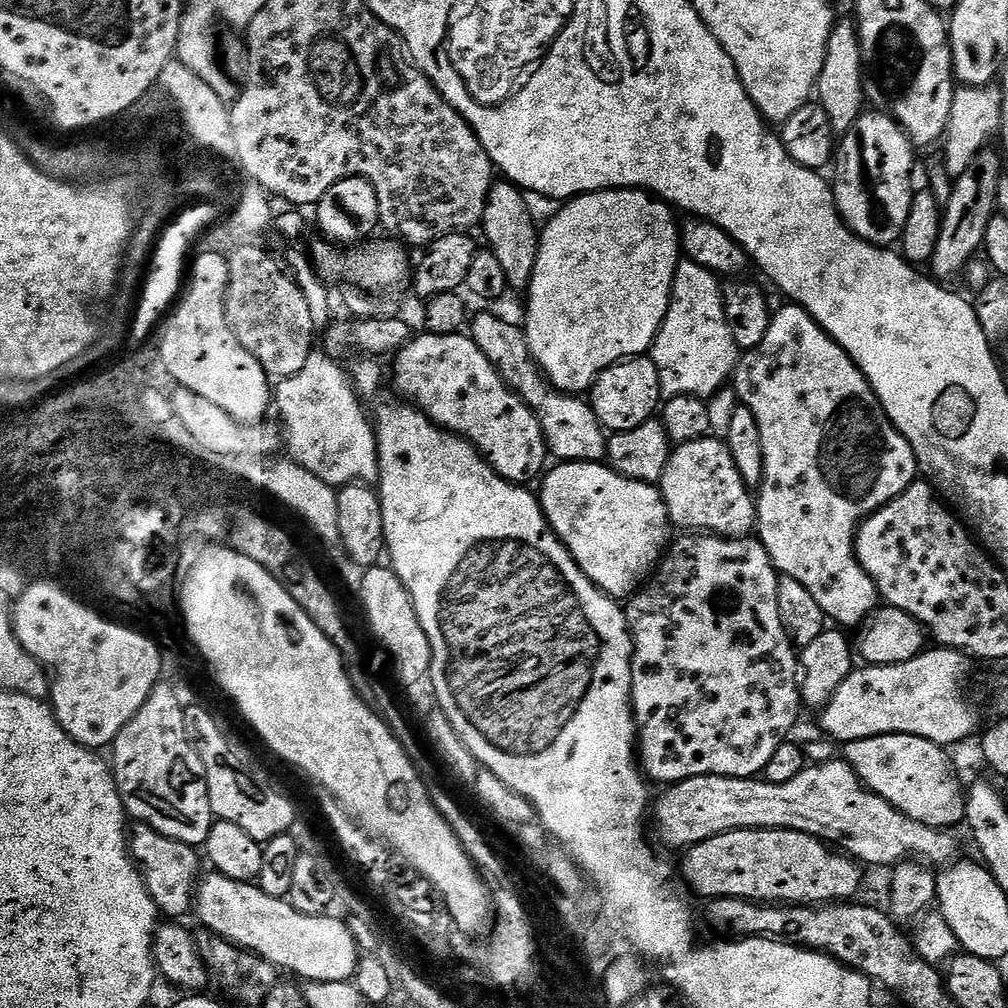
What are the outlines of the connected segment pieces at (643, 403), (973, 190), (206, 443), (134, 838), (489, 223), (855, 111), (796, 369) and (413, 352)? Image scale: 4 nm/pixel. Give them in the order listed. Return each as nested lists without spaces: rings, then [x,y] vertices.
[[[651,355],[633,356],[630,360],[610,366],[592,383],[590,403],[600,424],[609,433],[629,432],[642,422],[653,419],[662,404],[658,366],[654,366]]]
[[[992,148],[984,149],[967,167],[965,174],[955,177],[952,196],[942,210],[938,243],[930,261],[931,273],[940,280],[958,275],[975,252],[983,247],[986,228],[997,211],[997,196],[1002,177],[1002,162]]]
[[[176,386],[170,392],[173,414],[186,426],[186,432],[194,438],[202,450],[210,454],[220,455],[250,455],[257,458],[272,458],[276,451],[282,448],[282,432],[275,423],[261,422],[259,424],[240,424],[226,410],[218,410],[214,402],[194,394],[194,390]]]
[[[139,822],[131,825],[127,841],[128,851],[135,860],[137,868],[140,869],[146,890],[150,898],[154,898],[157,913],[164,915],[165,912],[168,915],[165,917],[168,918],[184,918],[180,916],[186,915],[187,912],[189,915],[194,904],[194,893],[198,887],[196,871],[200,868],[201,857],[197,849],[191,844],[166,838],[153,830],[150,825]]]
[[[511,182],[493,183],[485,204],[482,229],[488,239],[487,247],[498,258],[502,270],[506,270],[506,282],[509,289],[514,293],[523,293],[532,280],[534,262],[538,258],[540,249],[540,232],[538,224],[532,221],[532,212],[528,209],[525,193]]]
[[[851,19],[833,23],[832,33],[826,46],[826,58],[822,66],[820,80],[816,83],[815,95],[824,108],[833,133],[846,133],[865,111],[864,67],[860,53],[860,33]]]
[[[787,307],[773,315],[770,330],[766,330],[766,338],[762,338],[762,342],[758,342],[758,346],[747,349],[737,359],[736,371],[733,372],[731,379],[737,401],[754,414],[754,418],[758,422],[758,434],[762,434],[764,473],[756,500],[758,538],[764,543],[764,549],[770,554],[772,565],[780,576],[789,576],[802,582],[802,586],[806,586],[806,590],[810,590],[814,602],[818,602],[818,606],[824,611],[825,617],[829,621],[837,620],[841,624],[837,624],[841,629],[853,628],[856,630],[871,617],[881,603],[876,584],[856,557],[856,532],[869,516],[873,516],[878,509],[885,508],[890,501],[898,498],[898,494],[905,492],[914,483],[918,476],[916,455],[906,442],[904,435],[888,421],[888,415],[878,402],[874,390],[868,385],[868,379],[860,373],[856,363],[846,354],[846,350],[842,350],[842,346],[838,346],[838,342],[831,340],[824,328],[818,326],[818,322],[814,322],[814,318],[804,308]]]
[[[429,331],[423,335],[413,335],[391,361],[392,384],[404,395],[401,397],[414,402],[445,432],[455,432],[468,440],[503,480],[524,486],[531,476],[539,477],[550,453],[530,406],[509,388],[471,335],[439,336]]]

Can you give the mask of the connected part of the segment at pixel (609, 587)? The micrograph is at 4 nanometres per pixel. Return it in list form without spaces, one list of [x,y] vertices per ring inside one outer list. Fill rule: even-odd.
[[[583,460],[573,464],[560,462],[555,466],[557,468],[547,469],[543,477],[544,485],[541,486],[540,492],[538,491],[540,509],[544,511],[549,526],[557,538],[568,547],[568,553],[572,555],[574,562],[578,562],[590,582],[594,582],[610,597],[631,597],[653,575],[674,532],[674,525],[668,517],[664,496],[659,487],[619,476],[604,462]]]

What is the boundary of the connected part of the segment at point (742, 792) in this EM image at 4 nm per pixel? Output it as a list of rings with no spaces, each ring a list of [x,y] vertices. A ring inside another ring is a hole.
[[[833,758],[827,760],[824,764],[817,764],[815,766],[805,766],[802,774],[797,774],[794,778],[790,778],[790,782],[785,784],[775,784],[763,778],[753,778],[747,776],[746,778],[734,778],[733,776],[699,776],[698,778],[686,778],[677,784],[667,785],[663,789],[664,792],[660,797],[655,797],[654,800],[654,820],[656,816],[656,836],[668,848],[680,848],[679,850],[687,850],[692,845],[698,842],[706,842],[706,838],[714,838],[723,832],[730,830],[742,830],[743,828],[785,828],[786,830],[794,830],[802,834],[810,834],[816,836],[819,840],[824,841],[829,846],[835,846],[841,853],[847,854],[853,860],[859,862],[861,865],[867,864],[888,864],[887,866],[895,866],[901,862],[907,861],[911,858],[916,862],[923,862],[929,866],[947,866],[957,859],[956,856],[960,852],[960,844],[952,837],[951,831],[942,828],[931,828],[922,822],[914,822],[914,818],[906,818],[906,814],[902,814],[894,806],[890,806],[890,802],[886,802],[882,797],[876,796],[874,793],[868,791],[864,787],[864,783],[856,777],[856,771],[850,767],[848,761],[843,758]]]

